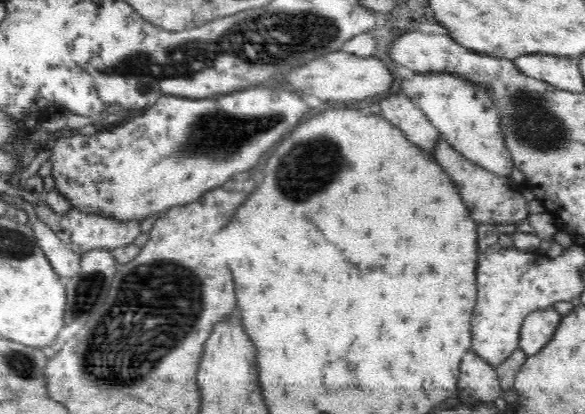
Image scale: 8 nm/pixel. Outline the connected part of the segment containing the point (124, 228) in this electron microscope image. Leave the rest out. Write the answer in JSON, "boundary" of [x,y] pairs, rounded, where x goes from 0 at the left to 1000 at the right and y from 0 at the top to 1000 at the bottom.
{"boundary":[[[65,473],[65,486],[60,500],[63,524],[82,543],[115,592],[135,616],[154,609],[164,601],[185,601],[186,606],[197,599],[227,589],[229,577],[239,570],[241,534],[209,536],[190,531],[190,527],[176,527],[166,517],[147,517],[133,512],[133,505],[120,502],[109,517],[89,510],[89,502],[79,495],[74,476]]]}

